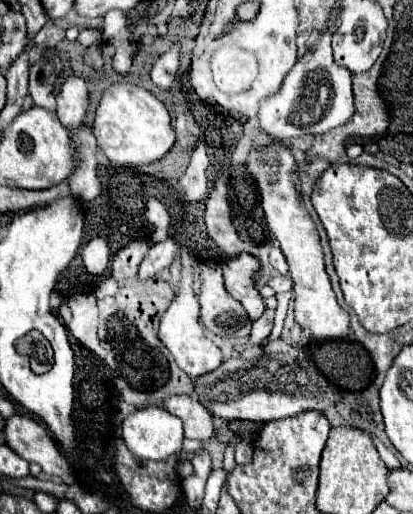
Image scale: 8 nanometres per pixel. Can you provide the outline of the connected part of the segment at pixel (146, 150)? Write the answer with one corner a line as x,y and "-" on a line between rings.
112,84
104,90
96,110
92,132
98,146
106,152
112,164
140,166
160,160
174,144
174,130
166,106
148,90
134,84

